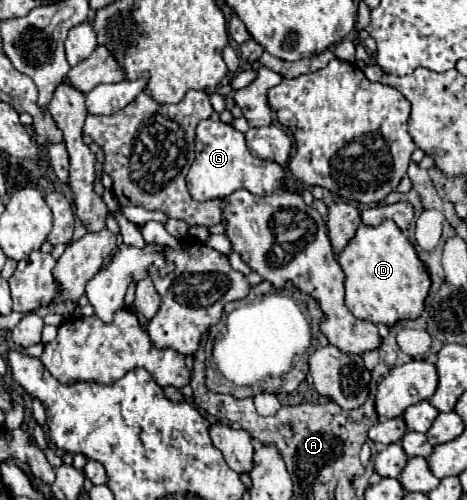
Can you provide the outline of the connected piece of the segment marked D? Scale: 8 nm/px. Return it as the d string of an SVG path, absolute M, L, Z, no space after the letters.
M382 221L376 227L360 225L348 245L336 255L346 273L346 307L372 323L394 325L398 319L416 319L424 309L430 279L420 259L394 221Z

